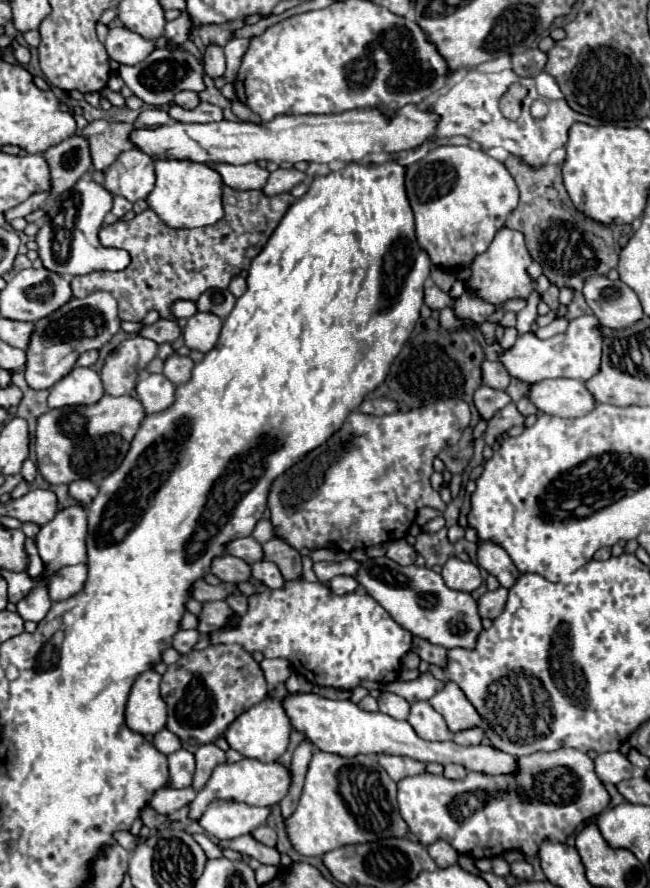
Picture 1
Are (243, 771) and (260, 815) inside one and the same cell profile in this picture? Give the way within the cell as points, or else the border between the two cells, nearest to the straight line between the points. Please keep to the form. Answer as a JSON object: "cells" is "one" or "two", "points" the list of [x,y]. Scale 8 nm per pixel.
{"cells":"two","points":[[196,824],[207,810],[207,807],[216,800],[270,808]]}

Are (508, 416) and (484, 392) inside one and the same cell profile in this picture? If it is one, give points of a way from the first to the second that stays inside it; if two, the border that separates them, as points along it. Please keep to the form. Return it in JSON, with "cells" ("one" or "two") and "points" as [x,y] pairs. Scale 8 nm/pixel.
{"cells":"two","points":[[487,422],[489,419],[491,419],[493,415],[495,415],[497,411],[499,411],[499,409],[503,409],[505,405],[508,405],[512,401]]}

